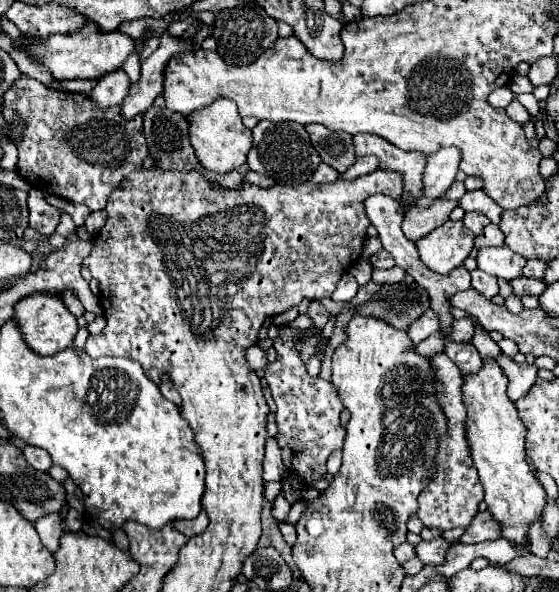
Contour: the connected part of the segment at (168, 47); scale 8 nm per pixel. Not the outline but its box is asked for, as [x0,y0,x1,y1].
[121,32,191,120]

